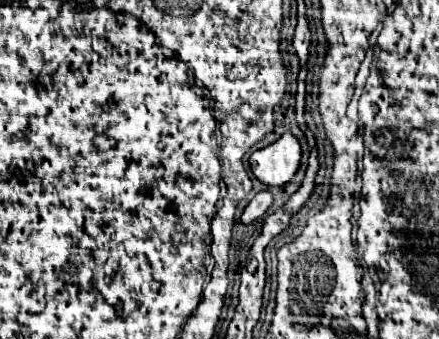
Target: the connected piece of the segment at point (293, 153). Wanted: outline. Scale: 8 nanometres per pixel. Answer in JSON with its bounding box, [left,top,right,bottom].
[250,132,302,186]

